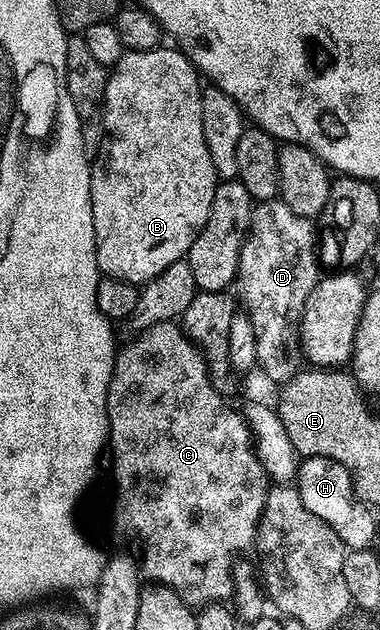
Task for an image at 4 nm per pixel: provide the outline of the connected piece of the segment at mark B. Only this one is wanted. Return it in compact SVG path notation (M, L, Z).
M176 48L125 50L121 59L108 71L105 79L105 100L101 112L103 149L100 154L96 155L91 166L91 216L95 220L97 266L104 277L118 278L134 284L149 282L155 276L159 276L159 272L163 272L163 268L171 268L171 264L182 261L188 255L195 236L199 236L203 224L207 224L207 216L211 212L211 200L215 200L215 188L219 179L215 172L215 164L211 164L211 152L207 152L207 140L203 140L202 89L203 82L199 77L197 67L189 61L186 54Z

